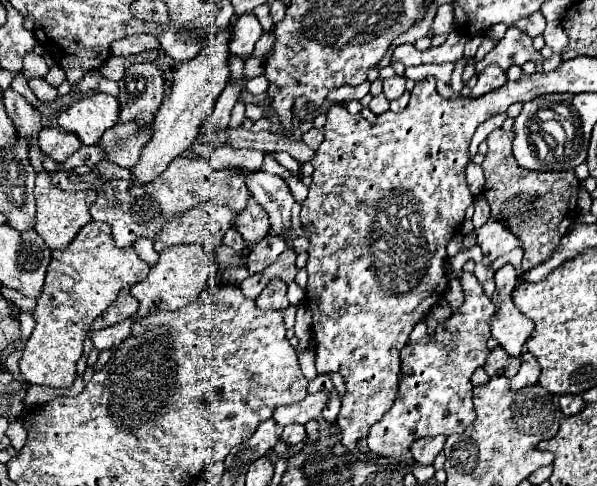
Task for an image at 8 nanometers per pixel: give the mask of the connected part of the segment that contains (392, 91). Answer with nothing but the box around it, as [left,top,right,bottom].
[384,75,406,101]

